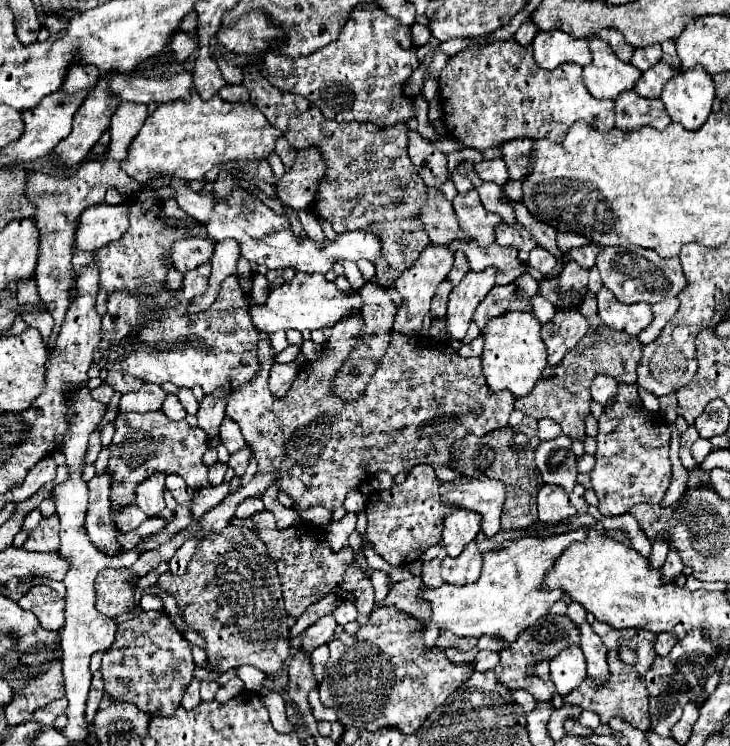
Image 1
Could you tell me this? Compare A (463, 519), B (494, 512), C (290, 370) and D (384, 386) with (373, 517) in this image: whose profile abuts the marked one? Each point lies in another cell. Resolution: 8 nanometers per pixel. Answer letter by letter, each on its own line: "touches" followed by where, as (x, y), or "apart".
A: touches (443, 523)
B: touches (447, 500)
C: apart
D: touches (421, 463)

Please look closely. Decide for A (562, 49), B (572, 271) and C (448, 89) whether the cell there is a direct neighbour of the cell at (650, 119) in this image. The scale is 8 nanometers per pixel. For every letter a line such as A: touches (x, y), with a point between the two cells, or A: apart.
A: apart
B: apart
C: touches (614, 114)

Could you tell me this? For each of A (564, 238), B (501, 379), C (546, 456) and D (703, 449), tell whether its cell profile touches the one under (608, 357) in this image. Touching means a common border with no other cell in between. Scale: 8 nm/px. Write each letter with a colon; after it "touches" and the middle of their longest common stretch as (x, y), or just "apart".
A: apart
B: touches (534, 384)
C: touches (567, 436)
D: apart

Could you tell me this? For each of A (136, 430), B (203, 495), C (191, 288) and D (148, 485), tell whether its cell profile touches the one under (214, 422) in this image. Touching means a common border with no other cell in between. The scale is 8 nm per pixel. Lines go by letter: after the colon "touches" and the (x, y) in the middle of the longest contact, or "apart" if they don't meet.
A: touches (203, 430)
B: apart
C: touches (215, 399)
D: apart

